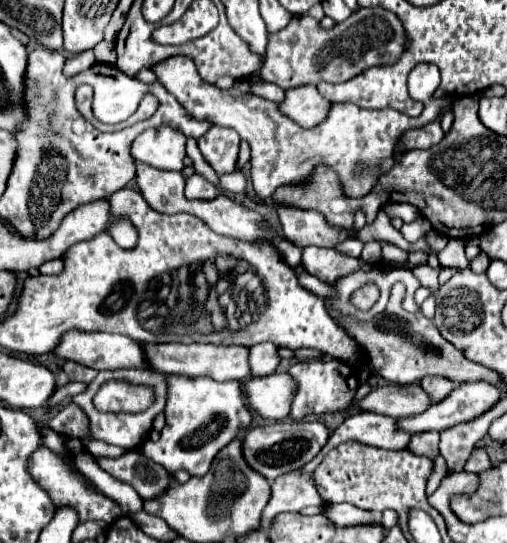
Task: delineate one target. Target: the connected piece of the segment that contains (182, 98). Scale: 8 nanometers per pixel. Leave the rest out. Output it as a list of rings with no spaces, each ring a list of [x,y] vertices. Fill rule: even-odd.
[[[171,56],[151,66],[151,70],[155,72],[157,80],[185,106],[185,110],[189,110],[189,114],[193,114],[195,118],[213,118],[217,126],[231,126],[243,140],[251,144],[251,182],[259,198],[269,198],[281,186],[307,184],[317,166],[331,168],[339,176],[343,192],[349,198],[361,198],[379,180],[375,166],[395,152],[397,140],[407,130],[423,128],[429,122],[437,120],[441,116],[441,110],[449,108],[455,100],[453,96],[433,98],[425,104],[425,110],[419,118],[409,118],[393,108],[365,110],[355,104],[333,104],[321,124],[313,128],[301,128],[293,120],[285,118],[275,102],[249,92],[241,92],[237,88],[221,90],[213,84],[203,82],[195,68],[195,62],[187,56]],[[357,162],[365,162],[369,166],[369,170],[361,174],[361,178],[353,174],[353,166]]]

